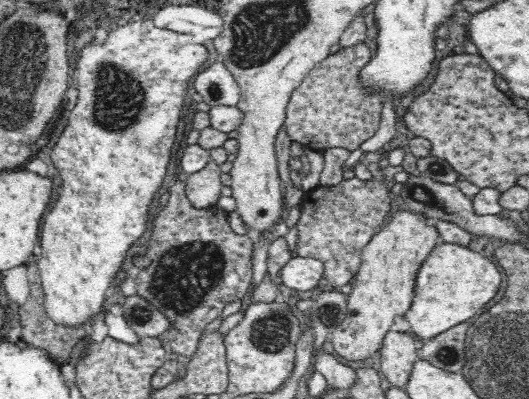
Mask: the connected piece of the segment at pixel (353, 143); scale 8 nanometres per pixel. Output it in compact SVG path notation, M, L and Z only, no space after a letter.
M361 42L341 47L339 52L330 54L309 71L287 104L284 129L292 142L320 152L333 147L353 151L377 132L385 91L365 87L361 81L361 70L371 58L371 51Z

